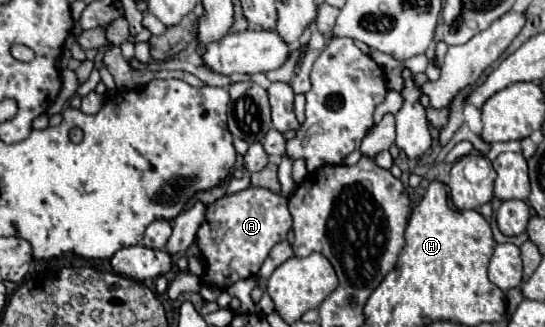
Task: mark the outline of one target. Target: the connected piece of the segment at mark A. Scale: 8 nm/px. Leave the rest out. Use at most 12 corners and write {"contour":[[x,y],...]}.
{"contour":[[267,188],[207,206],[201,284],[251,278],[287,238],[287,198]]}

